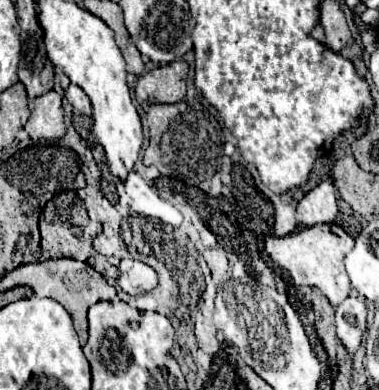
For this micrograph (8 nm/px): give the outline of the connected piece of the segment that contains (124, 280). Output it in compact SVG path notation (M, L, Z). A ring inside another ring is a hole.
M121 261L119 273L117 281L129 295L141 295L157 287L157 273L141 261Z

